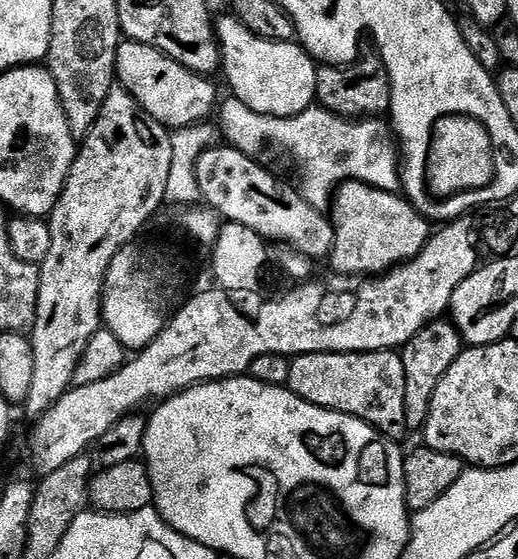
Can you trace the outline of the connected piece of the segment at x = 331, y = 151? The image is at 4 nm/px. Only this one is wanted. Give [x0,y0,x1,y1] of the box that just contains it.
[220,99,401,212]

